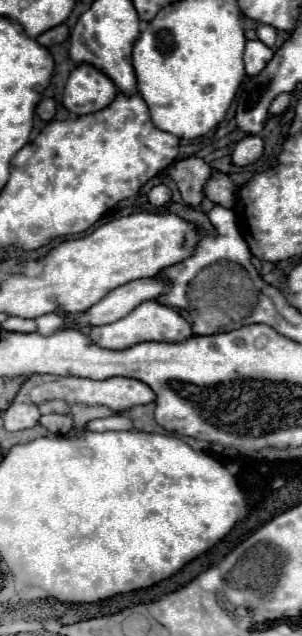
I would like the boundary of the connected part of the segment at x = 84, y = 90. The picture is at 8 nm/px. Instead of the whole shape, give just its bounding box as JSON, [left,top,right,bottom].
[64,64,118,116]

